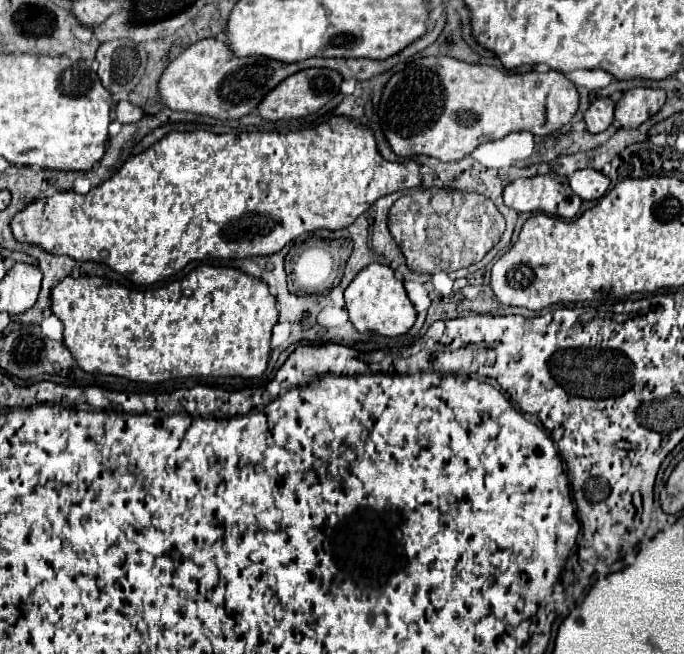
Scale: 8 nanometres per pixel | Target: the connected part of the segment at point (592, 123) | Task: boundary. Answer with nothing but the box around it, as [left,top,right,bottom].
[584,98,616,134]

